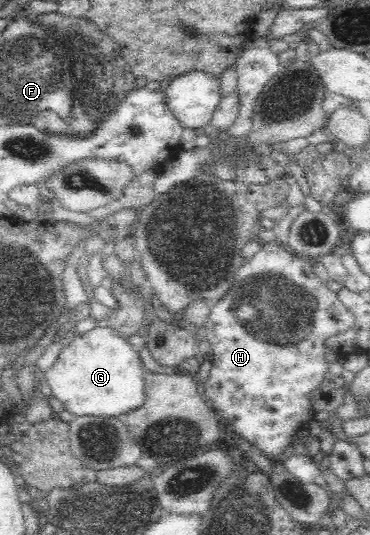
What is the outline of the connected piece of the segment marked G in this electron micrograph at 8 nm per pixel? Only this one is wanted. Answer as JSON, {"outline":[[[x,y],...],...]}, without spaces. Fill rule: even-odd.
{"outline":[[[94,328],[86,333],[77,335],[75,339],[69,344],[64,346],[58,355],[56,361],[53,365],[44,372],[48,386],[52,389],[52,395],[64,404],[64,408],[68,412],[72,412],[76,417],[120,417],[122,418],[124,414],[131,413],[133,410],[140,408],[145,401],[144,394],[144,381],[142,378],[142,372],[144,371],[144,365],[139,358],[139,351],[132,348],[133,346],[128,340],[121,338],[114,330],[110,328]]]}

